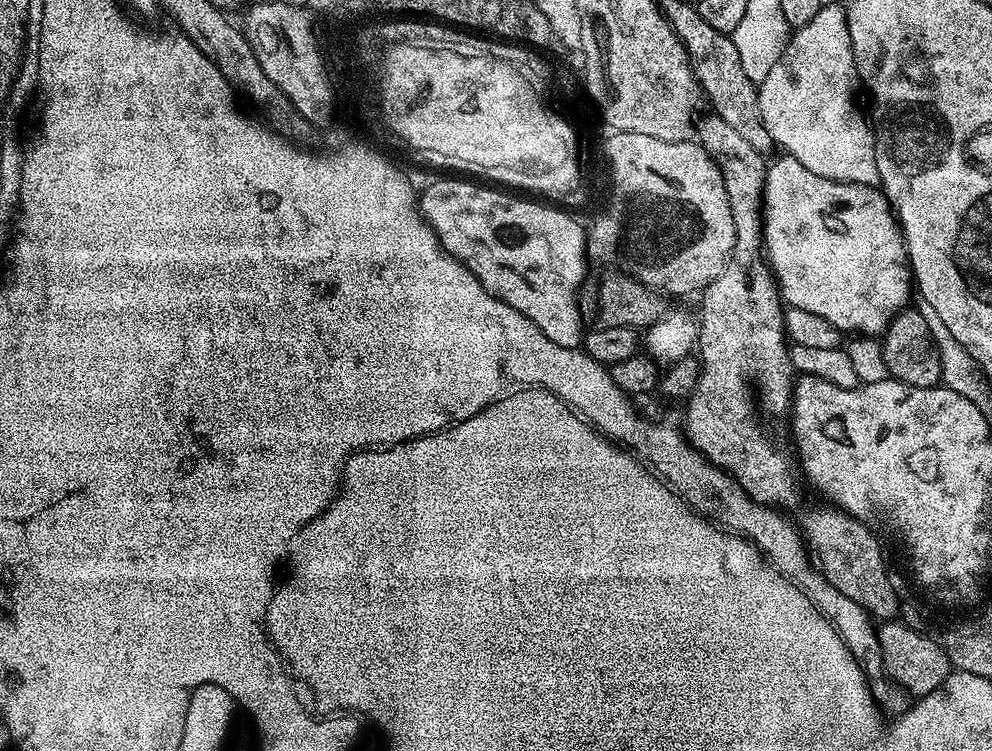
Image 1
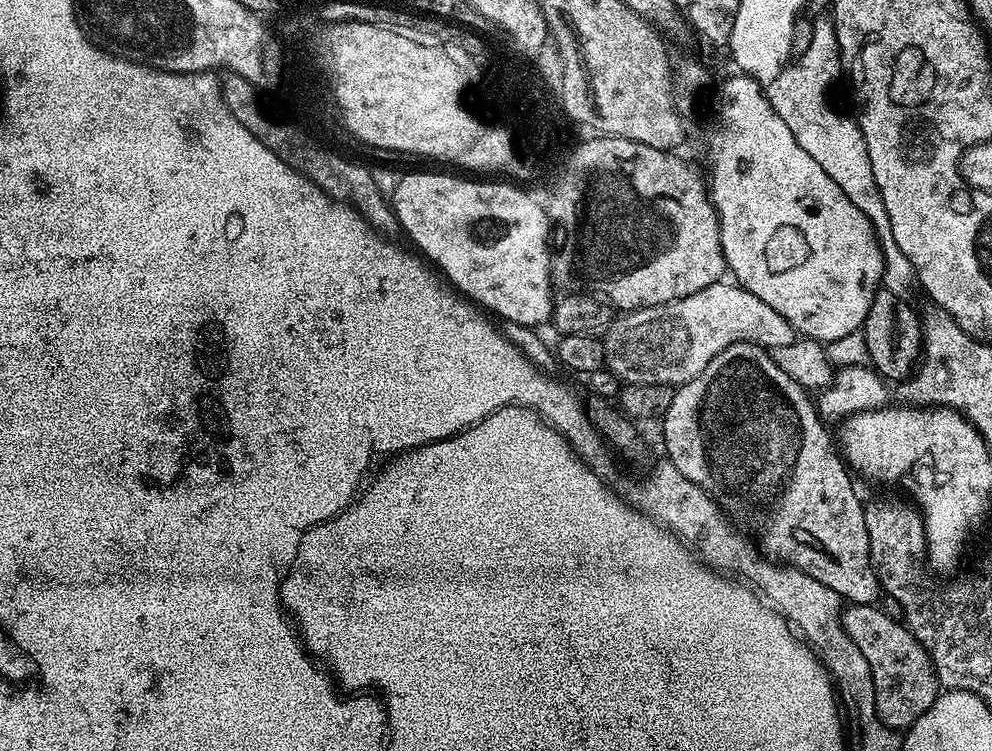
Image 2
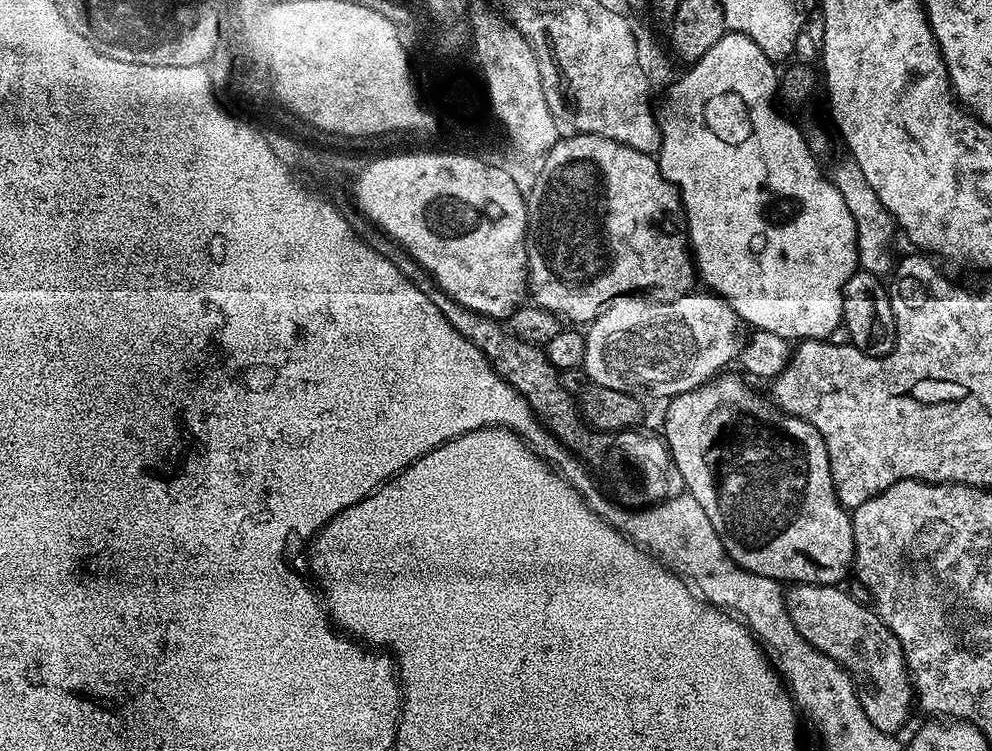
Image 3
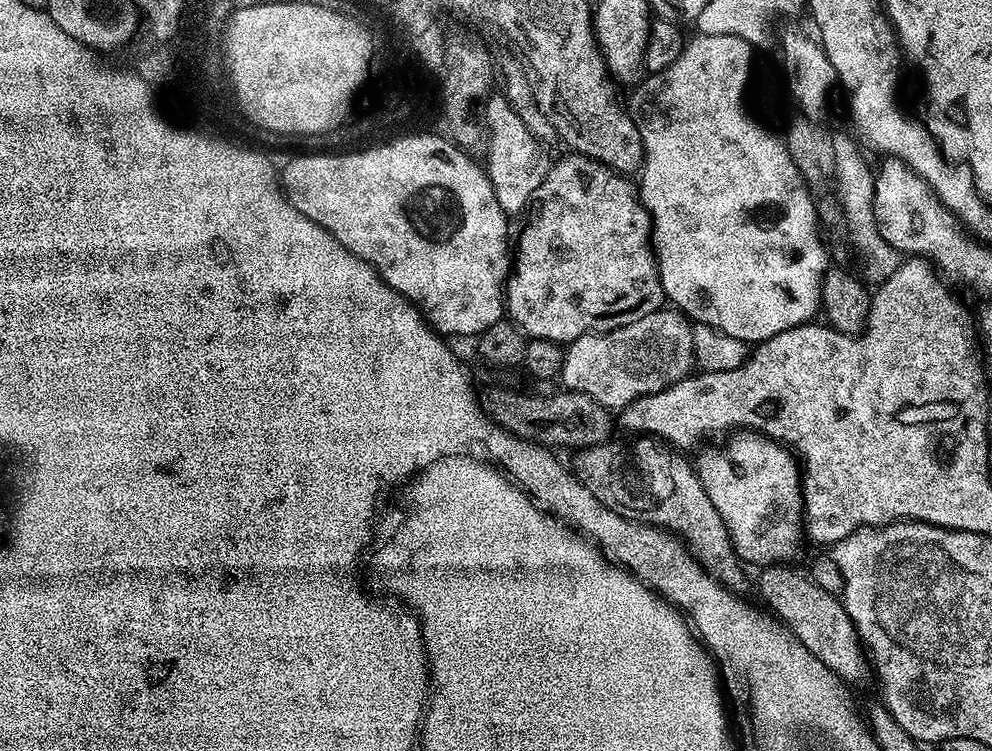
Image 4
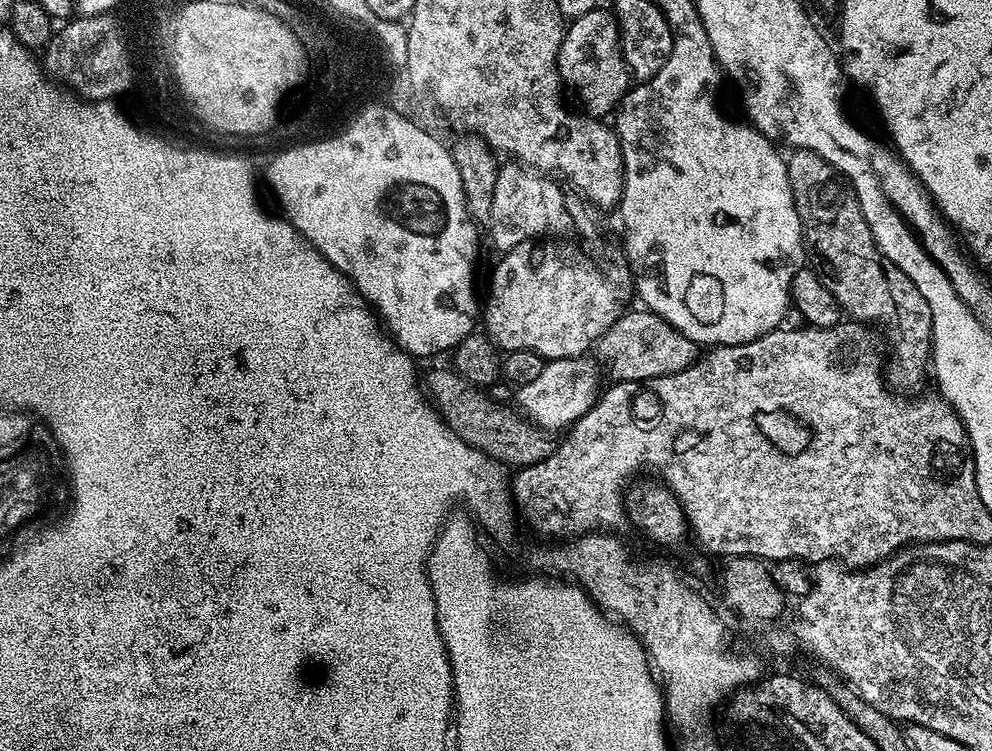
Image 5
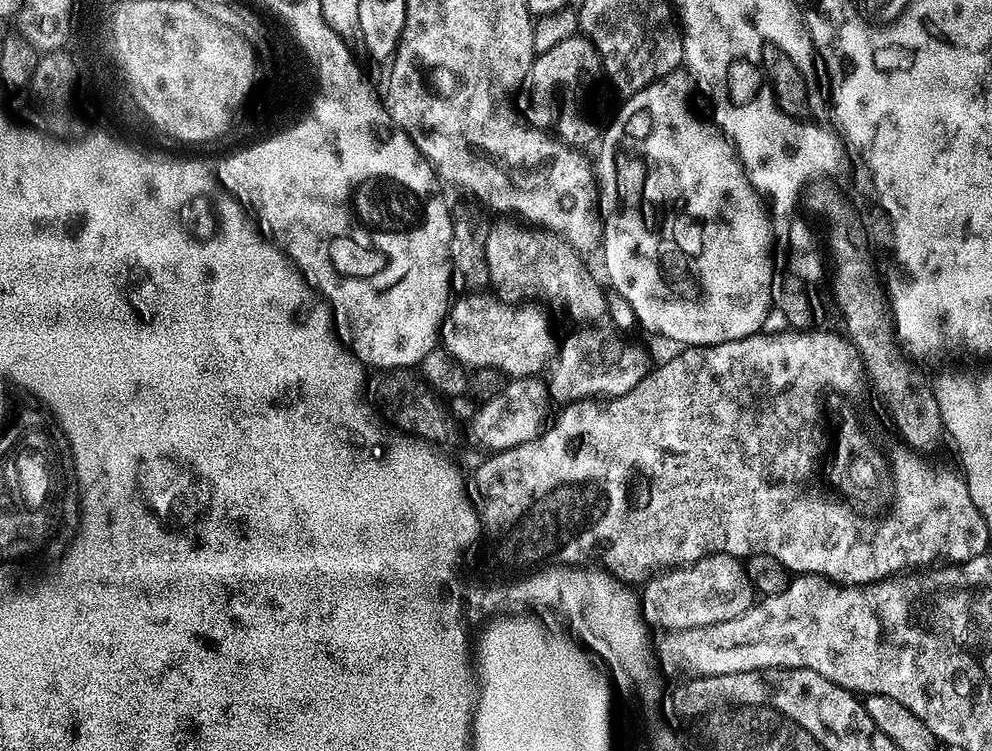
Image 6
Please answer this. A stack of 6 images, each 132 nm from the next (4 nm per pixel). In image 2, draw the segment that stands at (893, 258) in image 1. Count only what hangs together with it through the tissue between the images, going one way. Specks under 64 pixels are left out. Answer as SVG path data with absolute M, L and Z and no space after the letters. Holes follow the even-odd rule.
M735 75L721 86L720 93L716 96L716 129L708 136L708 168L706 167L706 183L712 205L716 207L716 216L720 220L720 241L727 271L730 276L732 272L731 279L754 294L754 298L762 298L762 302L766 302L770 310L778 310L778 314L782 314L782 318L786 318L786 322L790 322L790 326L794 326L801 337L832 346L835 340L844 340L855 332L857 335L863 329L864 319L881 287L880 279L884 273L880 243L874 234L870 218L866 218L866 214L862 214L862 210L858 210L858 206L854 206L854 202L850 202L850 198L846 198L842 190L838 190L838 182L834 182L834 178L830 178L830 174L826 174L826 170L822 170L822 166L818 166L818 162L814 162L814 158L810 158L810 154L806 154L806 150L798 146L794 134L790 134L790 126L786 126L786 122L782 122L782 118L770 106L760 81L753 76Z

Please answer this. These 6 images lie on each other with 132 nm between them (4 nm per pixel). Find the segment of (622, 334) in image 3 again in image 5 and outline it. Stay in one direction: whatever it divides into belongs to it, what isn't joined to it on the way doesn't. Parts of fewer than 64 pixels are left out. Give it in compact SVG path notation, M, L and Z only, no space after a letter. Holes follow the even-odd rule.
M571 356L565 360L547 361L542 374L538 374L534 382L526 382L526 386L515 389L514 395L520 403L519 411L535 427L543 428L549 434L556 434L559 428L564 430L575 424L578 418L582 418L582 414L594 407L602 391L601 373L597 365L589 360L584 356Z

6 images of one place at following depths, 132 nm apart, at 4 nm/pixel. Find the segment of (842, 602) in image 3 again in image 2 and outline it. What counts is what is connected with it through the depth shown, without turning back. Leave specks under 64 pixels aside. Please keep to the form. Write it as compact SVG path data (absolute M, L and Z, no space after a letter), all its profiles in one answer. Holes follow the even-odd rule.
M848 604L843 609L846 634L862 650L866 662L870 662L870 674L874 678L876 717L887 728L907 730L912 727L938 695L938 681L928 651L914 638L914 634L899 619L887 616L880 606Z

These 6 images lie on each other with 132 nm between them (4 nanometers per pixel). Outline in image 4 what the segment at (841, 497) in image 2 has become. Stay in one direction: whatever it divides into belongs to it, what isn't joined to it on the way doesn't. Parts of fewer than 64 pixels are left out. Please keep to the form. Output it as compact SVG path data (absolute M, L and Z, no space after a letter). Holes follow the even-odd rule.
M736 434L721 452L708 452L694 467L704 493L722 514L734 550L745 565L792 562L805 539L802 468L797 457L763 434Z

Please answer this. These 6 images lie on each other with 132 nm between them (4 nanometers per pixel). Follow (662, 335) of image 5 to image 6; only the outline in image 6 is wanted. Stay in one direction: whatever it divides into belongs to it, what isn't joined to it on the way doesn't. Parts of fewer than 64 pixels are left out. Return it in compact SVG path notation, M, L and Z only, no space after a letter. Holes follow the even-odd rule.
M599 327L576 330L580 332L572 332L565 340L561 339L555 356L549 360L546 367L546 392L551 399L553 396L557 400L557 405L621 396L634 390L634 386L638 386L638 382L648 375L650 363L642 349L616 336L608 337L596 328Z

